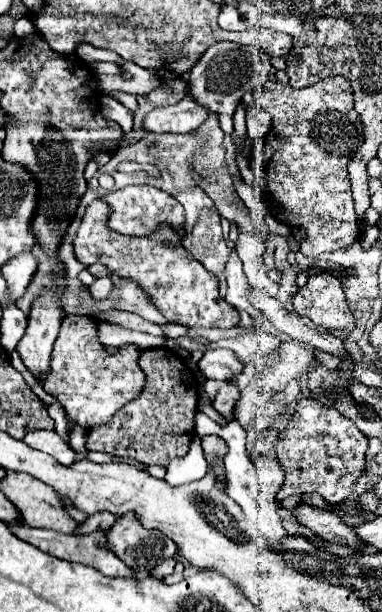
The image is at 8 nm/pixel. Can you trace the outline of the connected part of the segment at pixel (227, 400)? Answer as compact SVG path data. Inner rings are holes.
M225 382L225 384L219 388L219 392L217 392L217 396L213 398L211 404L213 404L215 412L221 414L221 416L225 418L225 422L229 424L229 422L237 420L237 416L235 416L235 404L237 404L239 398L241 398L239 388L237 388L233 382Z

